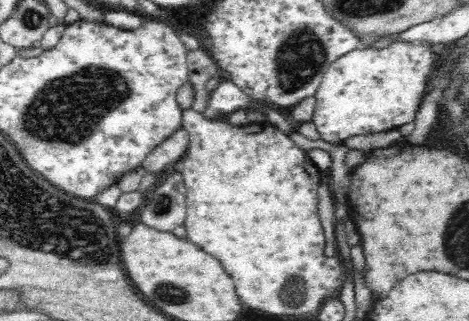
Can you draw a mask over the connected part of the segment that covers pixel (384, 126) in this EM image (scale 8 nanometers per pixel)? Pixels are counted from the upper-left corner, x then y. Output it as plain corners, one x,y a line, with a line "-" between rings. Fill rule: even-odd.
394,42
386,48
351,50
339,56
324,73
314,94
316,108
311,121
323,140
339,145
355,134
394,130
412,122
438,62
438,56
426,42

